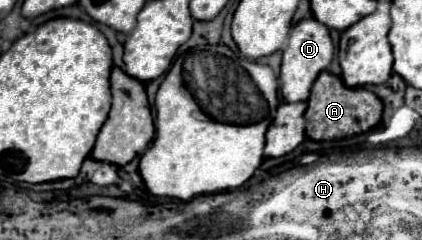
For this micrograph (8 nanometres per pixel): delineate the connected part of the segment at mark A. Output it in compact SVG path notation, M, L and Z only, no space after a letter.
M323 71L313 83L311 97L307 99L307 111L305 111L307 137L315 141L331 141L331 139L343 139L357 133L365 133L375 125L379 125L381 111L383 111L383 103L375 93L367 89L345 87L345 83L337 75Z

